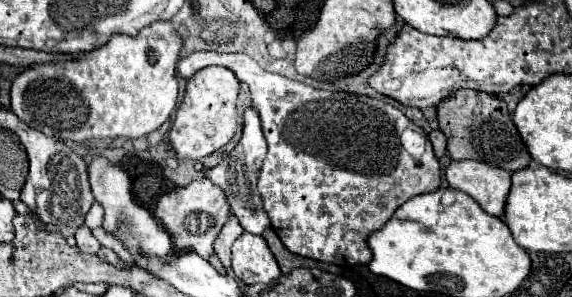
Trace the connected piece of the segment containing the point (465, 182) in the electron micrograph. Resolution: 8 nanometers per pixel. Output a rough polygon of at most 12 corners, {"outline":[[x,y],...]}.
{"outline":[[475,160],[451,162],[445,178],[503,218],[511,174]]}

